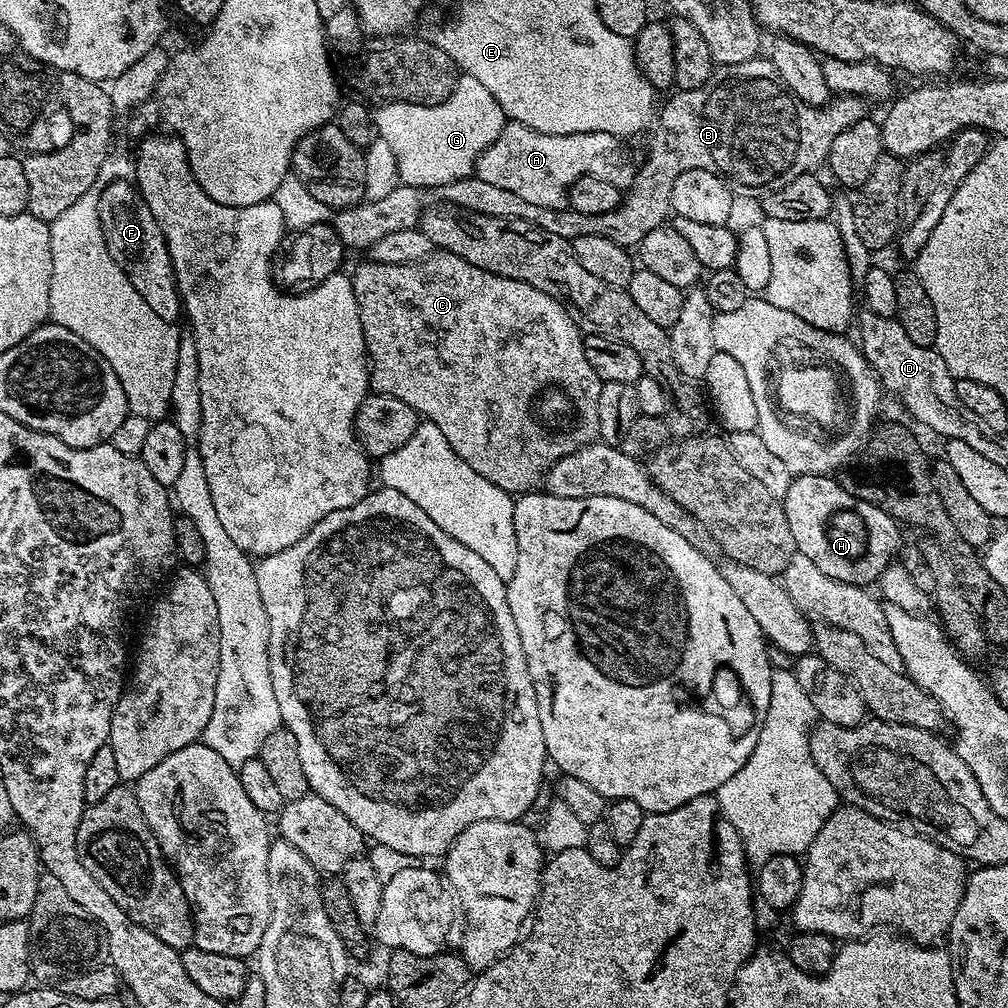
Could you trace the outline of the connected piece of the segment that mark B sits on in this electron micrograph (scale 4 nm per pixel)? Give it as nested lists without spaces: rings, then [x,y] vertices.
[[[757,58],[755,60],[747,60],[746,62],[738,62],[737,64],[722,64],[713,71],[712,77],[706,81],[702,86],[698,86],[694,90],[686,90],[681,92],[679,90],[673,91],[668,101],[664,104],[664,109],[659,109],[658,120],[660,116],[660,125],[656,128],[656,137],[652,140],[652,145],[648,148],[648,161],[645,164],[639,165],[634,182],[626,190],[626,195],[623,197],[620,207],[613,212],[606,214],[582,214],[581,212],[573,212],[571,208],[565,206],[559,210],[555,208],[547,208],[546,206],[530,206],[530,202],[525,202],[524,199],[518,198],[518,194],[510,194],[510,190],[502,190],[502,186],[494,186],[491,182],[482,182],[474,174],[468,176],[467,179],[456,180],[452,184],[442,185],[440,187],[433,187],[430,194],[433,196],[433,201],[443,202],[445,204],[454,204],[457,208],[466,208],[469,212],[477,212],[478,214],[486,214],[487,216],[497,216],[498,218],[514,218],[515,220],[525,220],[531,224],[535,224],[537,228],[550,234],[558,234],[562,238],[566,238],[569,242],[579,236],[586,234],[598,234],[602,238],[610,238],[614,242],[625,246],[632,246],[639,241],[641,236],[650,234],[650,230],[654,230],[658,226],[662,226],[672,212],[672,203],[670,202],[670,190],[674,190],[674,181],[678,178],[678,174],[686,174],[686,170],[710,170],[715,172],[717,176],[724,179],[725,184],[731,186],[733,189],[739,190],[741,188],[744,192],[756,192],[756,194],[763,194],[765,192],[774,191],[778,187],[786,186],[788,182],[793,182],[794,178],[799,175],[806,175],[808,173],[815,173],[819,164],[820,167],[827,161],[828,151],[834,142],[834,138],[838,138],[838,134],[842,134],[842,130],[846,130],[846,126],[854,126],[854,122],[865,119],[866,108],[865,101],[858,96],[842,96],[837,95],[835,98],[829,99],[827,104],[819,105],[819,107],[807,104],[801,100],[796,99],[796,95],[789,92],[787,88],[779,81],[780,75],[778,70],[772,65],[771,59]]]

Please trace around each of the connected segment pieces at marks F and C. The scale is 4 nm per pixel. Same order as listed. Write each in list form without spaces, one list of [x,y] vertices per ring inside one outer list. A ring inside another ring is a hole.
[[[116,178],[98,196],[98,223],[102,226],[104,241],[112,261],[126,274],[126,278],[140,291],[146,306],[169,322],[179,321],[182,316],[182,297],[176,288],[176,275],[168,253],[168,243],[154,218],[150,206],[135,185],[127,179]]]
[[[433,251],[432,255],[422,261],[408,265],[382,265],[365,259],[356,272],[351,273],[354,286],[354,298],[358,302],[358,314],[362,322],[362,334],[368,347],[370,361],[370,384],[376,392],[390,394],[390,398],[399,398],[406,402],[425,421],[434,423],[442,434],[446,434],[446,442],[482,478],[494,482],[502,490],[513,494],[523,494],[539,489],[544,482],[548,468],[558,462],[566,454],[578,450],[582,446],[593,443],[599,437],[598,430],[598,394],[602,381],[594,374],[594,366],[586,362],[584,353],[584,336],[574,318],[566,314],[566,310],[550,294],[542,294],[542,290],[534,290],[534,286],[526,286],[526,282],[518,282],[514,278],[499,276],[493,272],[482,270],[466,258],[458,258],[458,254]]]

